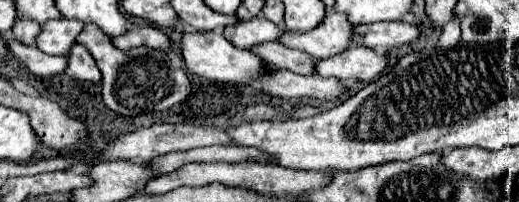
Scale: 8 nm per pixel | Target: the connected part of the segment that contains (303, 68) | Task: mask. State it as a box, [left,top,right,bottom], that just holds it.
[251,41,317,75]

